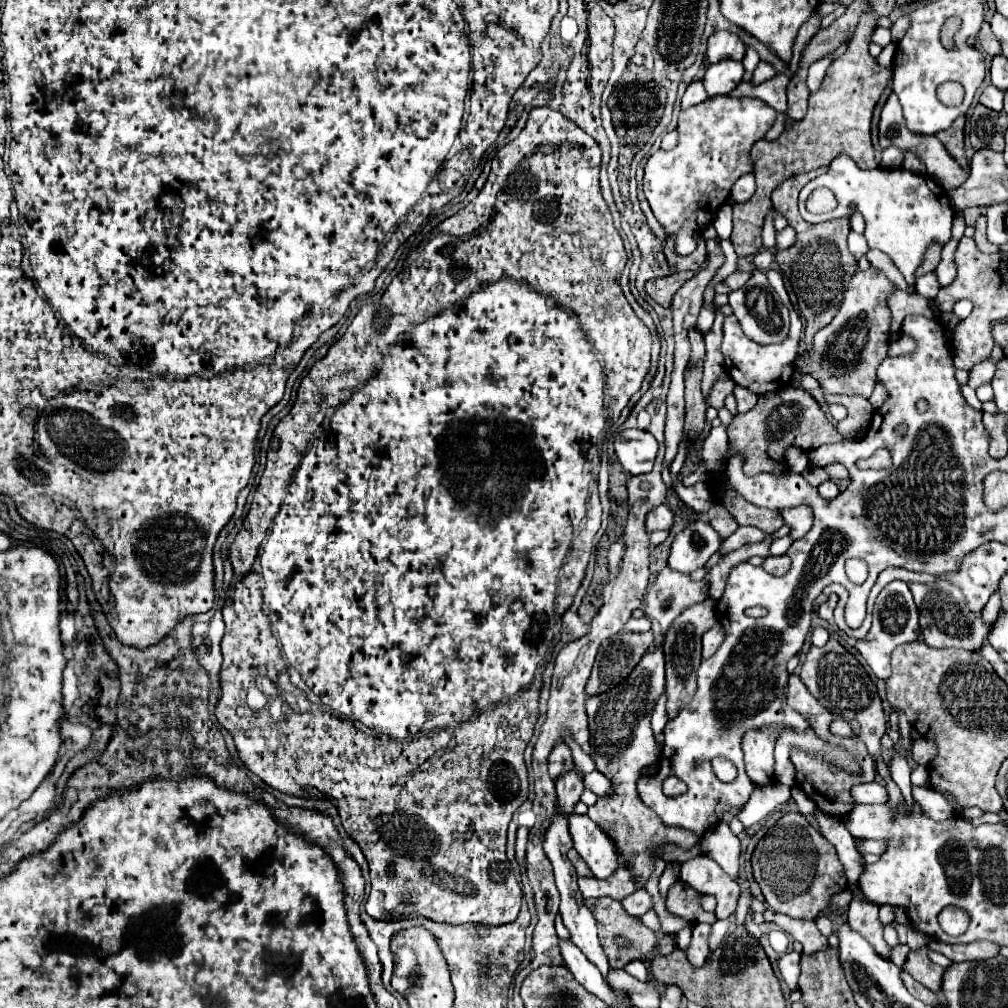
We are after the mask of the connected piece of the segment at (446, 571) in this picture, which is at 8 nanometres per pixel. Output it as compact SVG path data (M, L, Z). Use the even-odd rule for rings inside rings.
M544 106L544 108L532 108L532 110L530 110L528 122L526 122L524 130L520 132L520 136L518 136L516 140L512 140L510 144L502 146L502 148L498 150L498 154L492 158L492 170L490 170L490 176L488 176L488 180L486 180L484 188L480 190L480 194L478 194L478 196L476 196L476 198L474 198L474 200L472 200L466 208L458 210L454 216L450 216L448 220L444 220L444 222L436 228L438 232L436 232L434 240L430 240L430 242L424 246L424 250L418 254L418 258L416 258L416 260L414 260L414 262L412 262L412 264L404 270L404 280L402 280L402 282L394 282L394 288L386 288L386 292L382 294L382 298L380 298L376 304L366 304L366 306L362 306L362 308L360 308L360 312L356 314L354 322L352 322L352 324L348 326L348 330L344 332L344 336L342 336L338 342L334 342L334 344L330 346L328 354L326 354L324 358L320 358L320 360L318 360L318 362L310 368L308 376L302 380L302 384L300 384L300 388L298 388L298 398L296 398L296 402L294 402L292 410L288 412L288 416L286 416L286 418L284 418L284 420L276 426L276 430L274 430L274 436L272 436L272 440L270 440L270 450L268 450L266 470L264 470L264 474L262 474L262 478L260 478L260 484L258 484L258 488L256 488L256 492L254 492L254 500L252 500L250 512L248 512L248 516L246 516L246 518L266 518L266 532L268 532L268 536L264 536L264 544L261 544L263 547L257 560L256 568L252 568L252 572L248 572L248 576L244 576L244 580L232 580L232 582L230 582L230 588L228 588L228 592L226 592L226 602L224 602L224 608L222 608L224 622L226 622L226 632L224 632L224 638L222 638L222 654L224 654L224 662L222 662L222 668L220 668L220 700L218 700L218 704L216 704L216 718L218 718L218 722L220 722L220 724L222 724L222 726L224 726L224 728L232 734L232 738L234 738L234 742L236 742L236 748L238 748L238 754L240 754L242 762L246 764L246 768L248 768L252 774L256 774L262 782L266 782L270 788L280 790L280 792L290 794L290 796L298 796L298 798L308 798L308 792L310 792L310 794L314 794L312 790L316 788L316 790L322 794L320 798L330 800L330 802L338 808L338 816L342 818L342 826L344 826L346 834L348 834L348 836L350 836L350 838L352 838L352 840L360 846L360 850L362 850L362 854L366 856L368 866L370 866L372 890L370 890L370 896L368 896L368 900L366 900L366 912L368 912L368 916L372 916L374 920L424 916L424 918L430 918L430 920L434 920L434 922L442 922L442 924L484 924L484 926L500 926L500 924L510 924L512 920L516 920L516 918L518 918L518 912L520 912L520 906L522 906L522 890L520 890L520 886L518 886L518 882L516 882L516 874L514 874L514 870L512 870L512 866L510 866L510 862L508 862L508 858L506 858L506 830L508 830L508 822L510 822L512 814L516 812L516 808L518 808L518 806L526 800L526 796L528 796L528 774L526 774L526 764L524 764L524 750L526 750L526 746L528 746L528 742L530 742L530 738L532 738L532 734L534 734L534 724L536 724L536 720L538 720L538 696L540 696L540 688L542 688L540 674L536 676L536 680L534 680L534 674L536 674L536 668L540 666L540 662L544 660L544 656L546 656L546 652L548 652L550 642L554 640L554 626L556 626L556 624L554 624L554 620L556 620L555 614L557 593L558 610L560 610L560 612L566 612L566 610L572 606L572 600L574 600L574 596L576 596L576 592L578 592L578 588L580 588L580 584L582 584L582 580L584 580L588 560L590 560L593 548L595 549L594 536L599 530L598 526L600 526L600 506L598 506L598 500L591 500L590 489L594 482L597 482L598 488L598 476L596 476L596 474L598 474L598 470L600 470L600 468L594 468L594 466L598 466L598 462L600 462L600 460L598 460L598 458L600 458L598 445L603 443L604 431L602 433L602 430L604 430L604 426L606 426L606 430L617 421L616 418L620 416L620 412L622 412L622 410L624 410L624 406L628 404L630 396L632 396L632 394L636 394L636 392L640 390L642 380L644 380L644 376L648 374L648 368L650 368L650 346L652 346L650 330L648 330L648 328L640 322L640 318L632 312L632 308L628 306L628 302L626 302L626 298L624 298L624 294L622 294L622 288L620 288L620 276L622 276L622 270L624 270L624 266L626 266L626 252L624 252L624 246L622 246L622 238L620 238L618 230L614 228L614 222L612 222L612 214L610 214L610 210L608 210L608 204L604 202L602 192L600 192L600 176L598 176L598 174L600 174L600 160L602 160L602 150L600 150L600 146L596 144L596 140L594 140L592 136L588 136L588 134L586 134L580 126L576 126L572 120L564 118L560 112L556 112L556 110L552 110L552 108L546 108L546 106ZM330 408L336 408L336 412L332 412L332 416L328 416L328 420L324 420L324 418L326 418L326 412L328 412ZM240 600L248 600L248 604L246 604L246 606L242 606L242 604L240 604ZM518 694L520 694L520 696L518 696L516 700L510 700ZM476 762L482 762L482 764L480 764L478 768L472 768Z

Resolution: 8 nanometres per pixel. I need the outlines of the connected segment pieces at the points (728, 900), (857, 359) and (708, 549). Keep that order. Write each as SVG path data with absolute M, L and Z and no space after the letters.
M696 856L684 862L680 880L700 894L712 894L716 898L718 918L728 918L730 914L734 914L740 898L740 886L708 856Z
M876 268L858 270L846 292L844 300L840 304L838 314L834 320L822 328L814 336L814 350L810 356L802 356L796 360L796 368L802 374L810 374L820 380L820 388L832 394L860 394L868 398L876 386L876 368L886 358L888 350L888 324L890 324L890 312L886 306L886 296L896 286L886 278L884 272Z
M696 520L674 538L668 566L672 570L690 574L696 568L702 568L718 548L720 548L718 532L708 522Z

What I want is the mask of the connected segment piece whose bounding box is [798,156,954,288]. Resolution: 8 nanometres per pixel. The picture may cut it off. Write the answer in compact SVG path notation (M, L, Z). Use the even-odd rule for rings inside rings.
M836 156L830 164L830 170L824 176L818 176L810 180L802 190L798 198L800 216L806 222L824 222L840 216L850 216L850 204L856 204L856 212L860 212L866 220L866 242L870 248L878 248L884 254L888 254L894 262L894 266L902 272L906 278L906 284L910 288L916 288L914 272L924 260L924 252L932 242L946 244L950 238L954 208L948 198L948 192L936 184L926 174L914 174L904 168L894 170L862 170L856 166L850 156ZM818 186L826 186L834 192L838 206L836 210L828 214L810 214L806 210L806 200L810 192Z

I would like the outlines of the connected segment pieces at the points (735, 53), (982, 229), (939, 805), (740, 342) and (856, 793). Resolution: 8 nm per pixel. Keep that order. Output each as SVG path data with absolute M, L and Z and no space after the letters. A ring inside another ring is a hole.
M714 32L708 38L708 60L710 62L720 62L726 58L732 60L742 60L746 54L746 46L744 42L738 38L738 34L734 32Z
M980 216L978 222L976 222L976 234L974 234L974 242L978 246L980 252L984 254L994 254L994 252L1000 252L1000 248L992 242L988 242L986 238L986 216Z
M913 786L912 795L919 800L923 811L935 821L942 821L954 815L952 806L932 788Z
M768 270L766 272L770 286L778 292L778 296L782 298L782 302L790 308L790 334L782 344L770 344L770 346L762 346L756 344L752 340L748 340L736 320L736 316L726 316L724 320L724 342L722 342L722 356L724 356L724 368L726 372L732 376L732 380L738 386L748 388L754 394L766 394L766 392L776 392L782 386L790 384L792 376L794 376L794 360L798 356L798 342L800 342L800 332L802 332L802 322L800 316L792 310L792 304L788 300L784 282L782 282L782 274L776 270Z
M878 782L858 784L852 788L852 798L856 804L884 804L888 802L888 792Z

